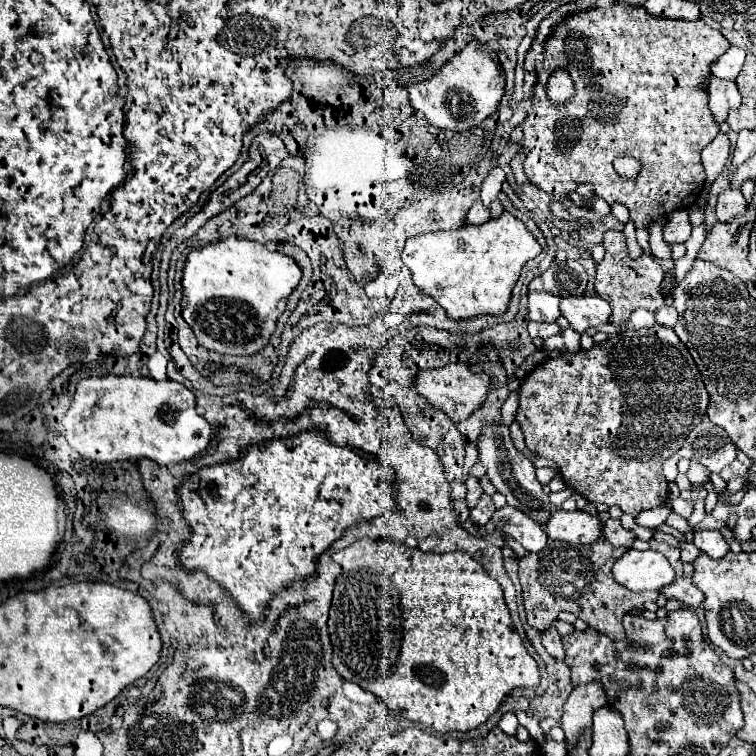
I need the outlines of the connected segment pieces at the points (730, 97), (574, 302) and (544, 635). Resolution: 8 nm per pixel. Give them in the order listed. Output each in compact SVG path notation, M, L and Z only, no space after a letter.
M713 78L707 94L709 94L709 110L713 112L713 116L719 124L727 118L727 112L731 108L739 108L739 104L741 104L741 94L737 90L737 84L731 80Z
M583 294L575 298L561 298L561 314L569 320L573 330L583 334L587 328L607 322L611 306L597 294Z
M549 628L547 632L541 632L541 640L543 640L545 650L547 650L553 658L557 658L557 660L563 660L563 658L565 658L565 648L563 648L561 636L559 636L559 632L557 632L555 628Z

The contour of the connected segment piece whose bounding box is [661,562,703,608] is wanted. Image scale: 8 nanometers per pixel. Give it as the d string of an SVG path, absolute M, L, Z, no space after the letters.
M687 562L687 564L685 564L685 570L683 570L683 576L677 578L675 582L671 582L669 586L665 586L665 588L661 590L661 594L663 594L667 600L675 598L675 600L683 602L683 604L689 606L689 608L699 606L699 604L703 602L703 594L699 594L699 590L691 584L691 574L693 574L693 564Z

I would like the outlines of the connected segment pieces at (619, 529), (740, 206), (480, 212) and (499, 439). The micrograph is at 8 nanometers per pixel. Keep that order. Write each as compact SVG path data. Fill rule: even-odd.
M607 520L603 526L603 538L605 542L609 542L611 546L631 546L631 542L635 540L635 536L631 532L627 532L619 520Z
M725 188L719 196L717 196L717 220L733 220L737 214L745 212L747 208L747 200L741 192L741 188Z
M477 200L477 202L471 206L469 214L467 214L467 222L471 222L471 224L483 224L483 222L487 222L489 218L491 218L491 212L489 212L489 208L487 208L481 200Z
M501 422L485 424L481 428L481 434L477 438L477 454L479 454L479 462L487 468L487 478L497 488L497 492L501 492L507 498L509 506L523 510L527 516L531 516L539 524L545 524L549 520L547 518L547 516L551 516L549 496L543 494L543 488L535 478L535 466L523 452L519 452L515 448L515 444L511 440L511 432L505 424L501 424Z

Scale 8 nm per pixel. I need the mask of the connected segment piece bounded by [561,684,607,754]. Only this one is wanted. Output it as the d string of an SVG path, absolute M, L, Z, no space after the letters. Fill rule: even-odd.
M599 684L579 686L569 694L563 706L563 722L561 722L561 728L565 730L567 754L575 750L581 732L593 724L593 712L605 704L607 704L605 692Z

